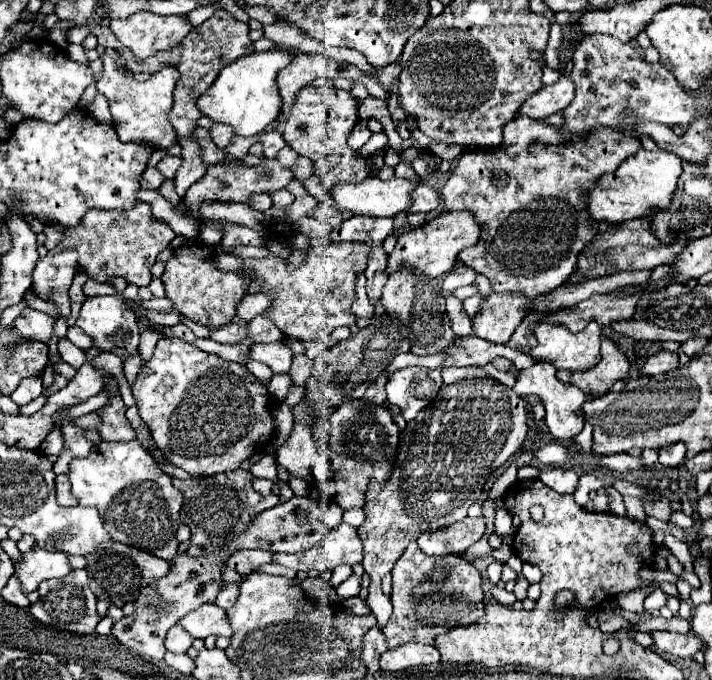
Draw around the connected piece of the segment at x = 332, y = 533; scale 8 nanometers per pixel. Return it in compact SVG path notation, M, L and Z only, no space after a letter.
M340 523L338 527L330 529L326 533L326 537L312 547L310 551L302 551L302 553L276 553L274 563L290 567L294 571L332 571L336 565L356 565L362 563L362 541L358 539L358 529L348 525L348 523Z

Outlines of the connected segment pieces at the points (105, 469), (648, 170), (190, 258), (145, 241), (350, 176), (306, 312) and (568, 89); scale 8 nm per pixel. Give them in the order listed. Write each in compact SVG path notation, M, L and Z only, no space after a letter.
M136 439L103 441L94 445L88 457L70 461L66 475L70 477L76 501L98 509L104 527L114 541L144 549L162 559L174 557L178 549L176 529L180 525L180 507L184 497L172 485L172 479L156 467L148 451L136 443Z
M640 149L638 155L628 157L620 163L620 167L614 173L602 175L588 195L588 211L592 219L596 221L610 221L610 223L622 223L636 217L648 217L658 211L666 211L670 205L670 199L674 197L674 191L678 187L678 179L682 173L682 159L668 151L646 151Z
M194 241L174 249L172 259L166 263L162 283L166 287L166 297L180 313L198 325L222 327L234 319L236 307L246 297L250 279L238 271L220 271L216 265L216 249L202 241Z
M138 201L138 205L130 211L90 209L78 227L64 229L62 243L50 253L62 249L76 249L80 255L80 269L100 283L108 283L108 279L112 277L124 277L128 283L148 285L152 281L150 267L154 265L158 253L164 251L174 237L174 231L166 223L160 223L152 217L150 205Z
M304 87L290 109L290 115L280 123L280 133L286 143L298 153L314 161L320 169L320 153L332 153L332 165L328 171L322 169L322 187L330 189L336 181L362 181L368 177L368 159L358 157L346 147L346 139L354 125L358 123L358 105L360 101L352 97L350 91L336 87Z
M332 241L324 247L310 247L306 261L298 269L290 269L288 259L270 255L268 259L246 259L242 273L248 275L250 269L256 269L256 277L264 283L262 291L272 293L268 317L286 337L298 341L322 341L330 347L330 333L336 327L352 327L356 323L356 315L351 311L356 273L366 269L370 253L372 247L366 243Z
M569 61L564 67L564 77L550 87L542 87L542 91L526 99L518 109L518 113L528 115L530 119L536 119L536 121L546 121L552 113L566 109L574 99L574 83L568 77L572 69L573 62Z

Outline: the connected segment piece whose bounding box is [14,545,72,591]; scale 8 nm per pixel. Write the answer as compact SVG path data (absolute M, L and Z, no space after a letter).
M34 545L26 555L22 555L22 563L16 565L16 575L26 591L38 591L40 583L54 577L64 577L72 571L66 553L46 551Z

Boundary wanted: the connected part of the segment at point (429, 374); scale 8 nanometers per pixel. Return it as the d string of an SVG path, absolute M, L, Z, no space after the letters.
M404 367L390 375L386 383L388 401L402 409L406 421L412 421L422 407L428 407L442 387L440 371L426 367Z

